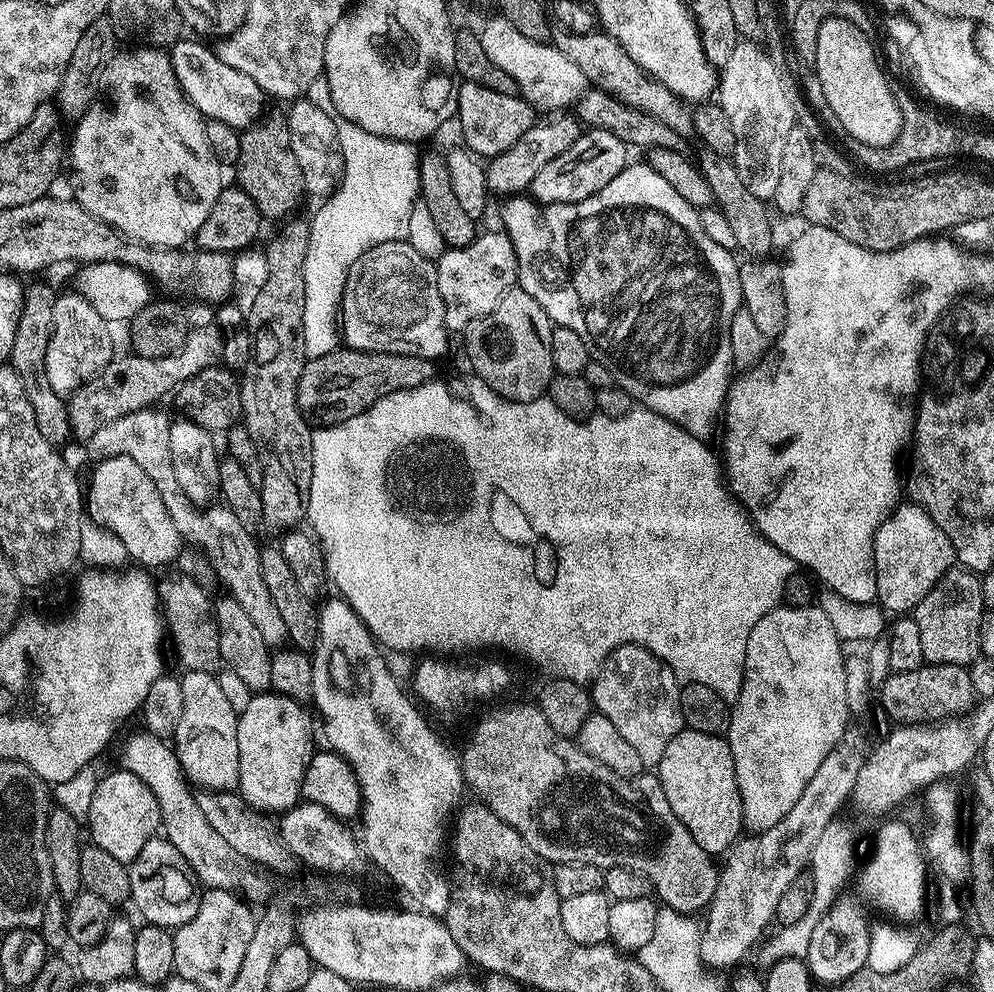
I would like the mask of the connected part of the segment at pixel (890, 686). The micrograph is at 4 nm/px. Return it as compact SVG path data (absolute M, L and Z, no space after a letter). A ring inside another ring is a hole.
M925 663L919 670L891 673L878 688L878 693L880 693L880 704L884 707L885 714L890 719L896 720L892 722L900 726L928 726L933 722L959 718L971 712L978 703L977 692L971 684L971 674L963 664Z

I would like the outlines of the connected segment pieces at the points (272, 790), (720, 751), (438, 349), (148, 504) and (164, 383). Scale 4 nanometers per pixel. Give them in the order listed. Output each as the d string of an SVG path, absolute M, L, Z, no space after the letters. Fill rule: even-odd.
M271 690L253 695L250 706L246 706L246 710L242 710L236 717L238 722L238 774L240 775L240 786L238 792L243 796L246 803L251 808L267 814L283 814L290 808L295 808L301 803L302 793L306 788L306 777L308 774L308 763L311 762L314 755L314 747L312 748L312 720L308 717L309 709L305 705L300 704L296 700L291 700L285 696L279 696L278 693Z
M685 727L683 732L670 738L670 746L666 746L666 754L662 754L662 762L655 765L654 772L660 778L666 802L670 802L670 810L678 814L678 822L690 830L694 842L698 842L698 846L702 846L709 856L716 858L719 852L727 853L740 840L744 828L742 798L738 790L738 778L734 774L734 754L730 754L730 746L724 736L702 734Z
M407 240L382 242L348 271L344 297L340 299L338 309L338 324L342 329L343 343L350 348L363 352L389 352L390 354L414 354L418 358L426 358L433 362L439 361L439 356L448 352L448 337L450 331L446 322L446 308L442 294L439 293L437 265L433 261L418 254Z
M112 456L95 467L92 490L88 493L91 511L93 508L100 515L99 521L126 546L129 557L148 570L178 559L182 547L178 526L174 526L174 518L170 518L170 510L150 474L129 456Z
M211 322L205 328L193 327L182 347L169 356L142 358L135 354L117 355L99 374L73 392L67 401L73 433L81 438L93 436L95 432L102 430L102 426L106 426L106 422L126 418L126 414L140 412L143 408L152 408L155 400L160 400L163 396L171 397L194 374L217 367L221 363L220 355L224 352L222 333L224 332Z

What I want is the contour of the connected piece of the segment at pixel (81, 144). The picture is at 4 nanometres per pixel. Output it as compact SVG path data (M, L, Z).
M132 46L129 52L123 52L123 50L117 51L113 59L105 68L104 77L101 79L99 95L93 100L92 105L86 110L83 117L80 120L75 121L74 128L76 128L76 133L72 136L72 144L70 140L70 164L72 160L72 184L76 187L76 192L74 192L74 198L76 201L86 209L90 214L97 216L102 222L106 222L111 226L111 228L116 229L117 232L123 232L129 240L139 240L142 244L148 244L152 248L184 248L185 245L195 237L198 226L202 226L202 222L206 222L206 214L210 210L210 206L214 206L214 202L218 202L218 194L224 187L226 187L226 180L220 177L220 172L222 172L222 165L214 158L214 150L210 150L210 142L206 142L206 130L204 129L205 117L200 115L198 111L191 102L188 101L188 95L180 89L180 83L178 78L174 74L172 69L172 57L163 47L160 46Z

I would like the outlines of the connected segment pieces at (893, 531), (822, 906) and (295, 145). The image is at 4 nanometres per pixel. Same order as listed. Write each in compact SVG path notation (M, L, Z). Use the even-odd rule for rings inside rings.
M901 502L874 534L876 600L885 613L908 614L953 567L956 551L942 526L915 502Z
M833 822L827 826L822 833L821 841L818 842L818 846L815 847L813 852L810 865L812 911L806 914L806 918L798 918L798 922L783 925L779 929L781 932L774 933L772 937L769 935L759 945L760 960L764 963L764 966L778 964L783 960L804 960L810 946L812 927L815 926L818 919L817 914L827 913L828 909L833 907L835 900L832 899L839 894L840 887L848 879L850 879L849 881L853 879L854 868L852 872L852 863L856 860L856 852L852 849L852 832L846 825L840 823Z
M307 98L291 101L289 108L292 109L286 112L286 123L290 134L290 150L294 150L294 158L298 158L304 191L309 197L327 198L336 191L344 174L344 158L340 155L340 145L336 143L336 120L332 112L318 110L318 106L314 106L314 102Z

